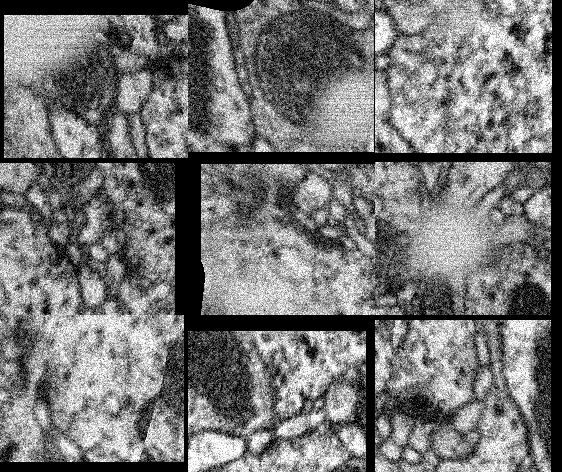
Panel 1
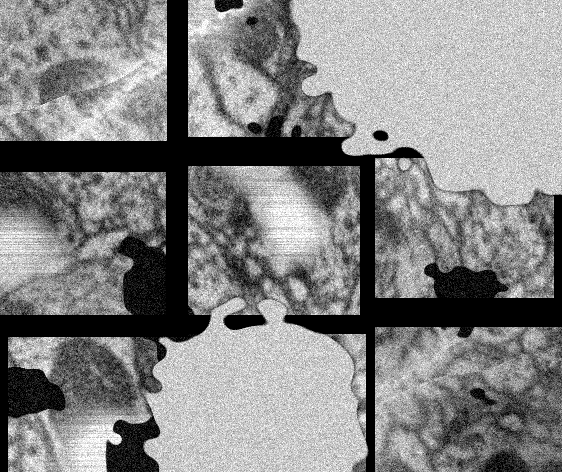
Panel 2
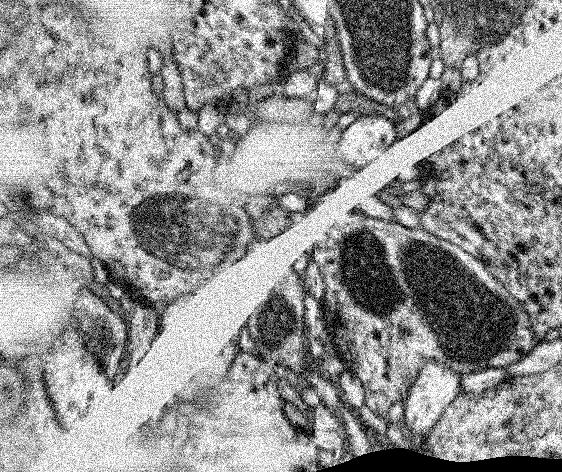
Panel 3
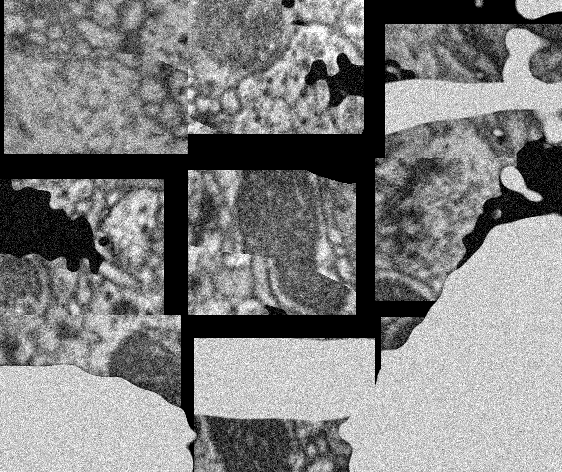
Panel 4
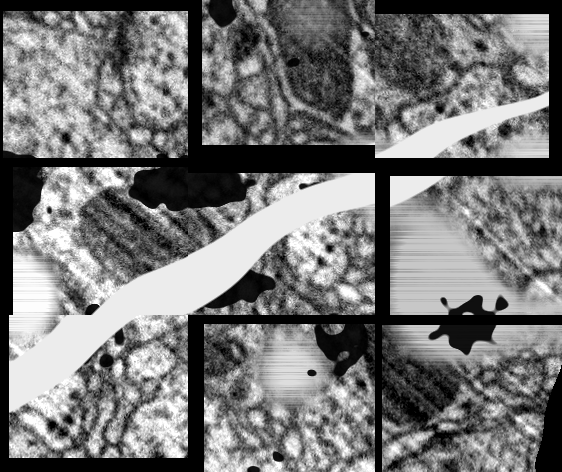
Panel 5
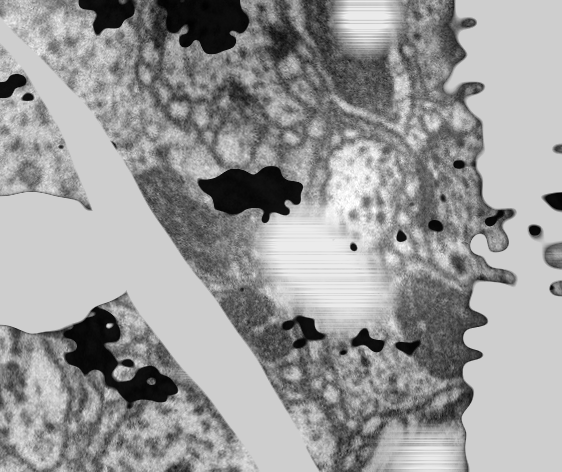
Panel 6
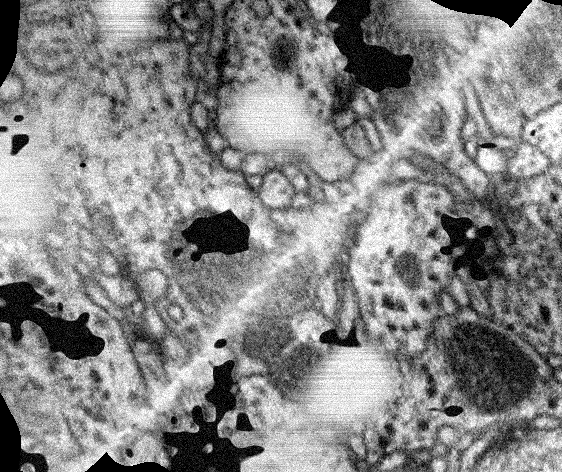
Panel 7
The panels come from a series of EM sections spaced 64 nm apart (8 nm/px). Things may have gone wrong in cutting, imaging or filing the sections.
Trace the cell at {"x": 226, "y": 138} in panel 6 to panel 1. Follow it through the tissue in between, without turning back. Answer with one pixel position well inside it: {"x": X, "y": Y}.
{"x": 477, "y": 173}

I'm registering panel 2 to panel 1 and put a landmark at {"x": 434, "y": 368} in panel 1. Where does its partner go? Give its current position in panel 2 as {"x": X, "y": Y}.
{"x": 507, "y": 235}

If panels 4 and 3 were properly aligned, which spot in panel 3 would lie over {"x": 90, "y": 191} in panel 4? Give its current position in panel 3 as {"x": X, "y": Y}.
{"x": 329, "y": 102}

